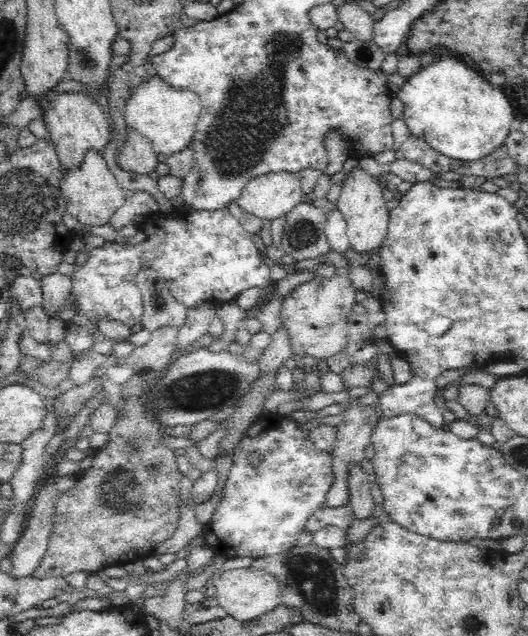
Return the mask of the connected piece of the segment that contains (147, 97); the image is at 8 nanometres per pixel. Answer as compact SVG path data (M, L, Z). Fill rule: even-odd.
M158 75L142 81L131 89L130 98L126 100L124 108L125 121L130 127L146 137L157 153L171 155L190 146L202 110L200 96L190 90L174 88Z

